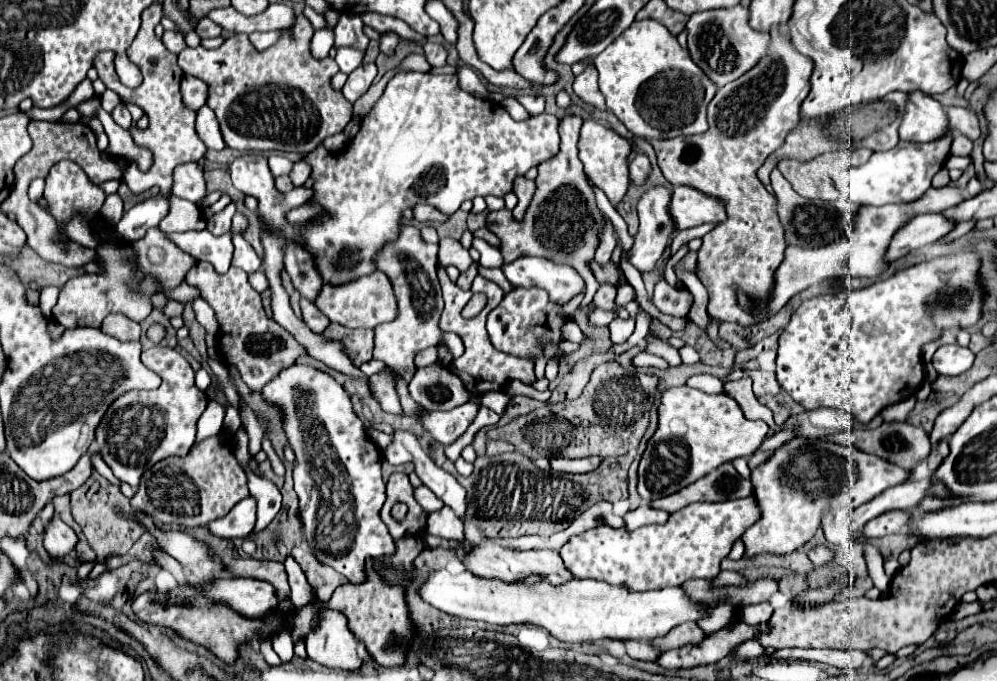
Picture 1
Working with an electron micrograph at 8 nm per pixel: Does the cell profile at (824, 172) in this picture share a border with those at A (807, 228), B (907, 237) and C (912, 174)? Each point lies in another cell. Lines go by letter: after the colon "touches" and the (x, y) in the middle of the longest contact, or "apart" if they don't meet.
A: touches (800, 194)
B: apart
C: touches (846, 169)

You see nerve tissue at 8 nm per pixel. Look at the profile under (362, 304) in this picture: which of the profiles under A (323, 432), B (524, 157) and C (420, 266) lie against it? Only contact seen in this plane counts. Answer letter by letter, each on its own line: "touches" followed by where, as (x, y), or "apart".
A: apart
B: touches (350, 282)
C: touches (394, 296)

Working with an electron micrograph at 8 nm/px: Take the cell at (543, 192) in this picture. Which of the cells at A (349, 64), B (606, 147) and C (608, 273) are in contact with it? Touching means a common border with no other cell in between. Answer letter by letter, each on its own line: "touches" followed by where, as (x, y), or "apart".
A: apart
B: touches (578, 155)
C: touches (593, 272)

